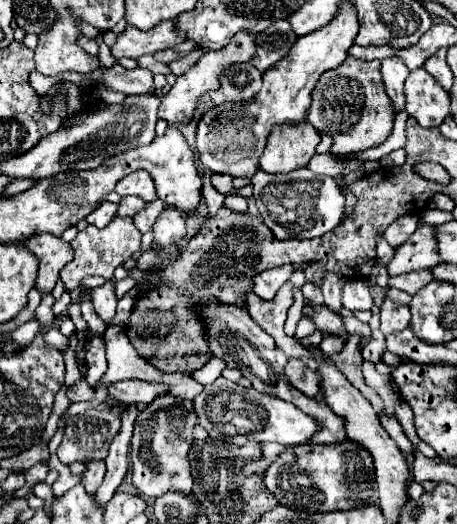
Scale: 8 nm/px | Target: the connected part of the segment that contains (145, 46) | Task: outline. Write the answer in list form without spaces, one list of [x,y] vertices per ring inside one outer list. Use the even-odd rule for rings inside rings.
[[[162,21],[150,31],[140,31],[132,25],[126,25],[126,29],[118,35],[118,41],[112,45],[112,55],[116,59],[120,57],[142,57],[146,53],[156,53],[168,47],[174,47],[182,43],[182,37],[176,33],[174,21]]]

